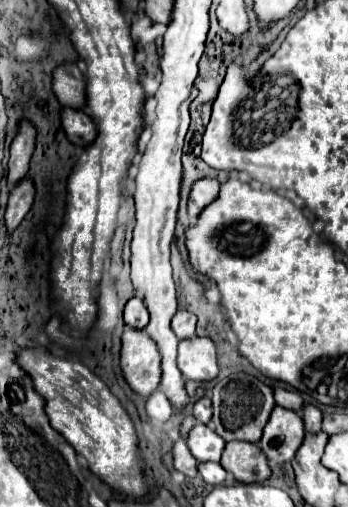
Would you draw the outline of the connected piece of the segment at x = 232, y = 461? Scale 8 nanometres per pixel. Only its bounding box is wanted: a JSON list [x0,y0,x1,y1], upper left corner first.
[221,441,271,483]

